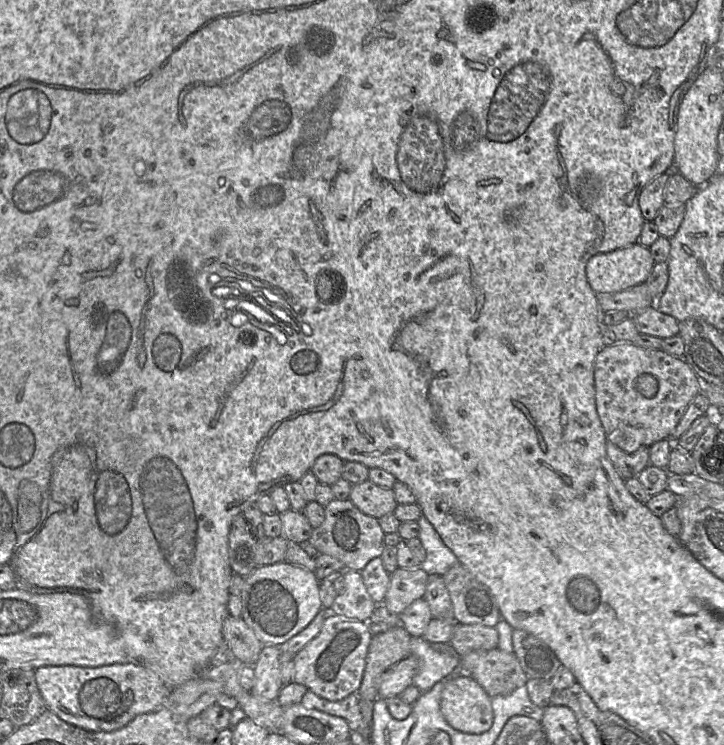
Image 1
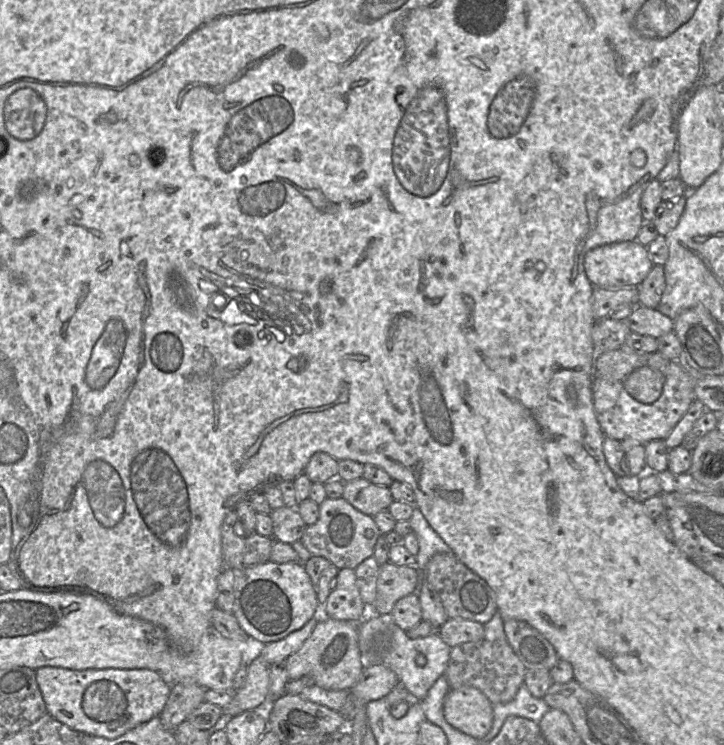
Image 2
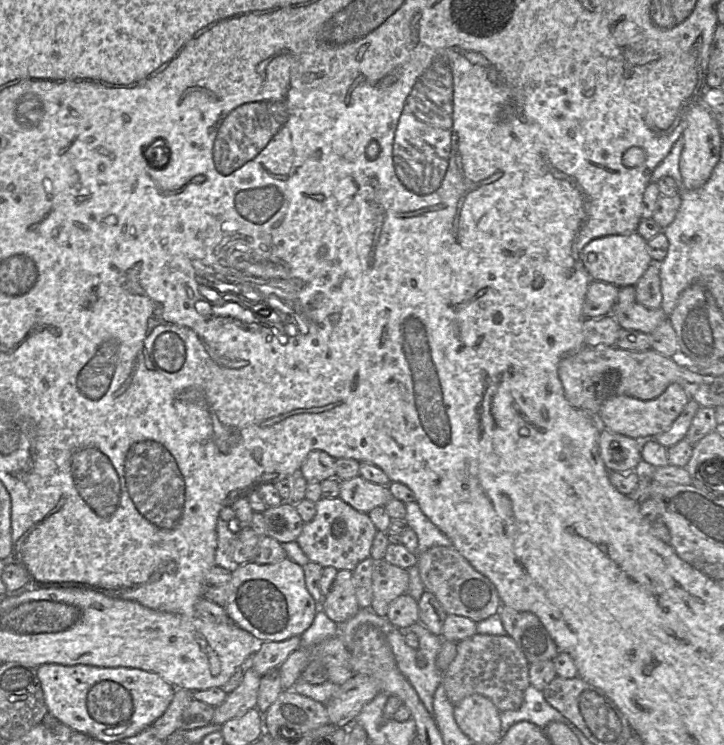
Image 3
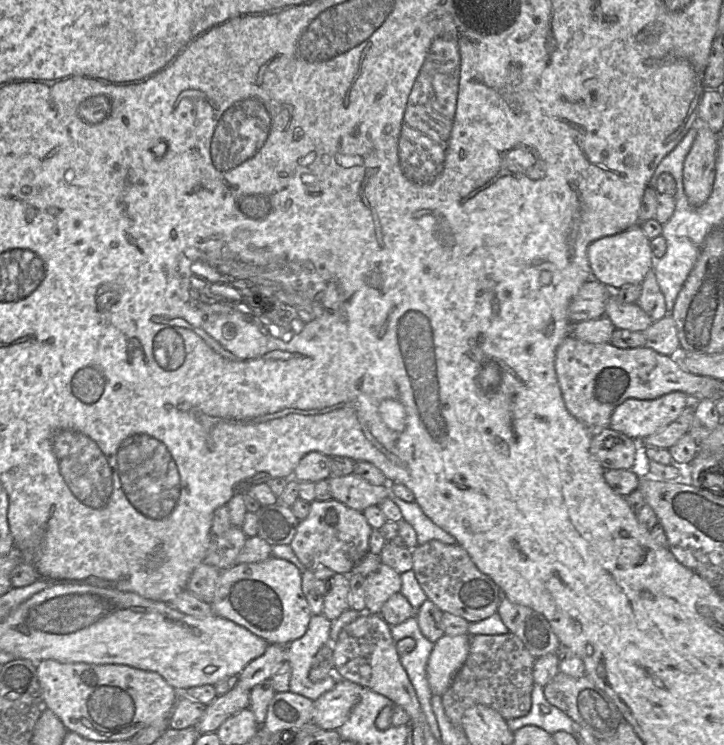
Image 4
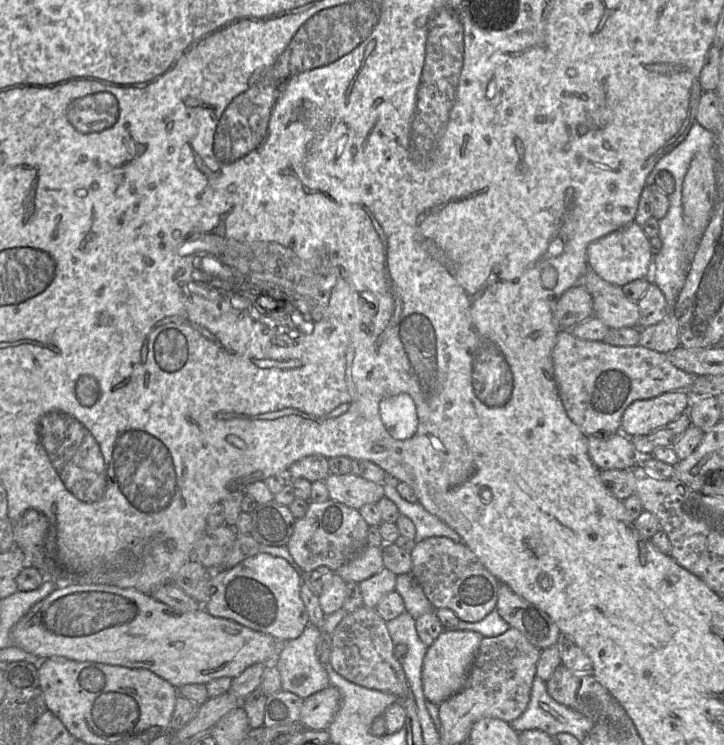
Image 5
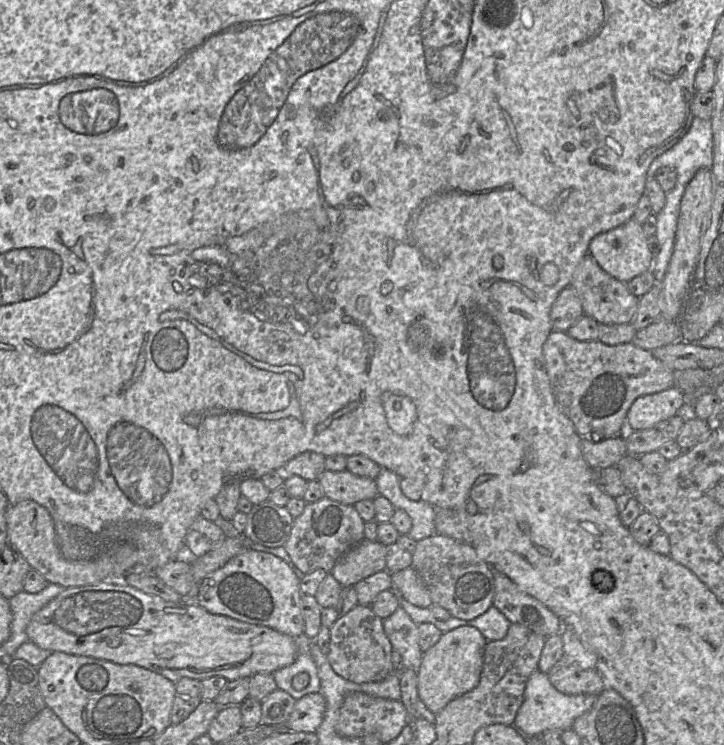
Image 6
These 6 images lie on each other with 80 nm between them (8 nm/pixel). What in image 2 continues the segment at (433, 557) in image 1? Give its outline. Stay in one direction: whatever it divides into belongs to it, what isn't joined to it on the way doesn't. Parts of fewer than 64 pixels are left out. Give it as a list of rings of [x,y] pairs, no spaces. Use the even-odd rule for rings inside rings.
[[[414,507],[409,519],[418,543],[419,552],[416,557],[416,568],[424,571],[429,560],[438,553],[451,553],[451,548],[431,528],[418,507]]]

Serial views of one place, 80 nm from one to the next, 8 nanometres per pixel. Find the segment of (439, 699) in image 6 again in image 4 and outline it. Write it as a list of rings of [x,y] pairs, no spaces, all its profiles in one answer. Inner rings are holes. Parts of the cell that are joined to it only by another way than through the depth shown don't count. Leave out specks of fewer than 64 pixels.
[[[444,634],[434,643],[427,663],[427,678],[433,695],[443,696],[467,659],[470,635]]]

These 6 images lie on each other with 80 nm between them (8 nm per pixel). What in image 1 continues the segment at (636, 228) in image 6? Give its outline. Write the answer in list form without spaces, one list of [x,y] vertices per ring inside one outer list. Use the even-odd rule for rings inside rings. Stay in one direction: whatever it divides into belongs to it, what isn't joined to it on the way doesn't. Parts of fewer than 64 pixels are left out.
[[[637,242],[593,255],[586,263],[586,278],[596,294],[619,292],[644,283],[654,264],[649,248]]]

